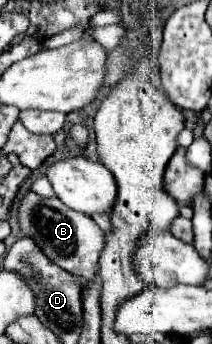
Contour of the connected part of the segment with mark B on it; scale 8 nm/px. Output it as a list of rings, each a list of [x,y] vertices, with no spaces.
[[[33,190],[25,192],[19,214],[17,214],[19,226],[27,238],[33,238],[33,242],[41,248],[41,252],[51,258],[57,266],[63,270],[83,276],[85,280],[95,280],[99,270],[99,254],[105,244],[103,230],[95,224],[95,220],[87,214],[79,214],[77,210],[69,210],[61,200],[57,198],[43,198],[35,194]]]

